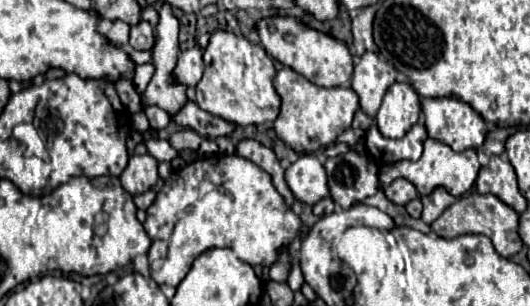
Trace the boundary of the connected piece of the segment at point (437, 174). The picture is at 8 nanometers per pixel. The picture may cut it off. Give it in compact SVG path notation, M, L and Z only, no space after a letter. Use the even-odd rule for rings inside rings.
M427 138L423 142L423 156L417 162L411 160L401 160L395 162L393 166L383 166L379 170L380 187L384 188L387 184L391 184L395 178L407 178L415 184L415 188L419 190L421 196L431 194L435 188L445 188L451 196L463 196L465 192L471 190L471 186L475 184L475 178L479 174L479 160L477 160L477 152L475 150L465 150L465 152L453 152L447 144L441 144L437 140Z

